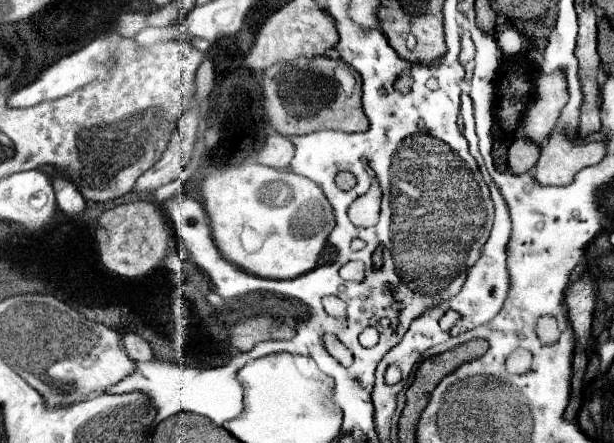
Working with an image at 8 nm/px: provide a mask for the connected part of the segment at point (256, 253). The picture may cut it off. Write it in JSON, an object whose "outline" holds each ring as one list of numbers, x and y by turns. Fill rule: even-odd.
{"outline":[[245,161,239,165,205,169,205,177,199,181,199,187,205,201,205,211,209,215,213,241,227,261,265,279,295,279,317,267,317,255,335,227,335,219,323,191,311,179]]}

